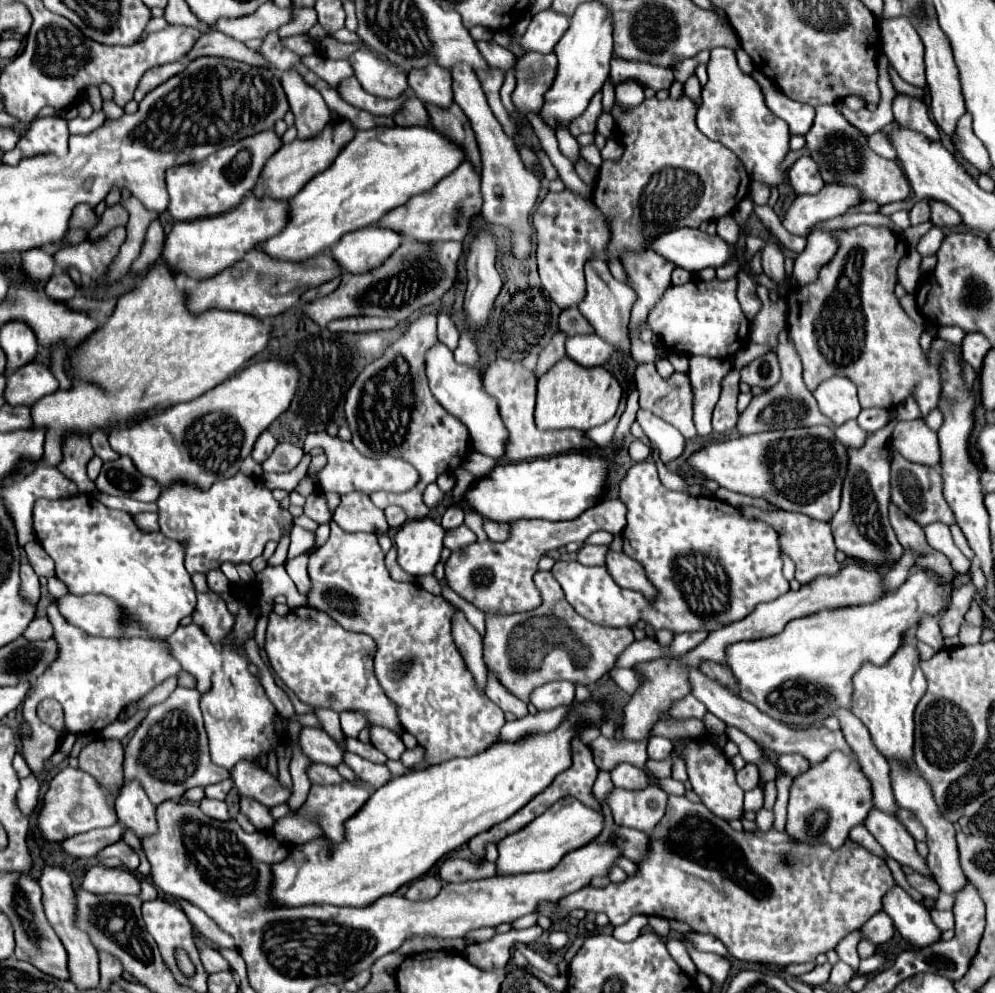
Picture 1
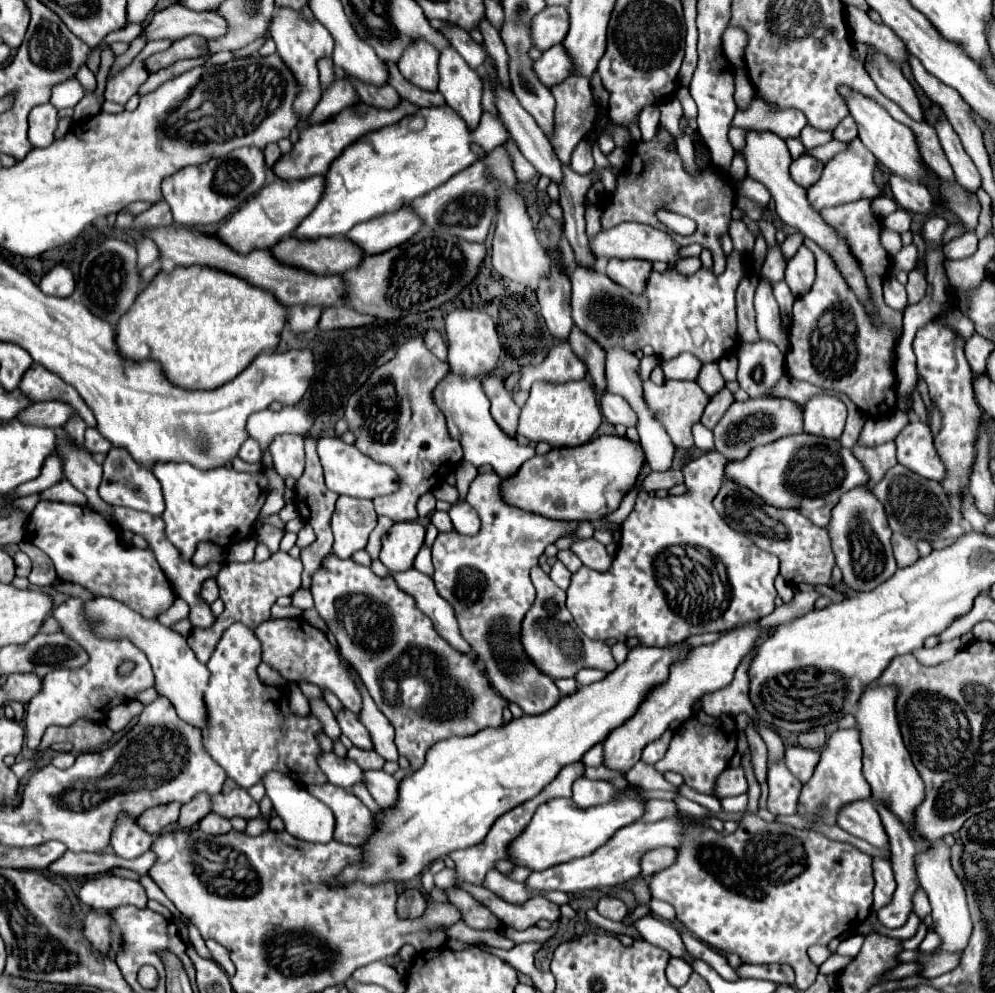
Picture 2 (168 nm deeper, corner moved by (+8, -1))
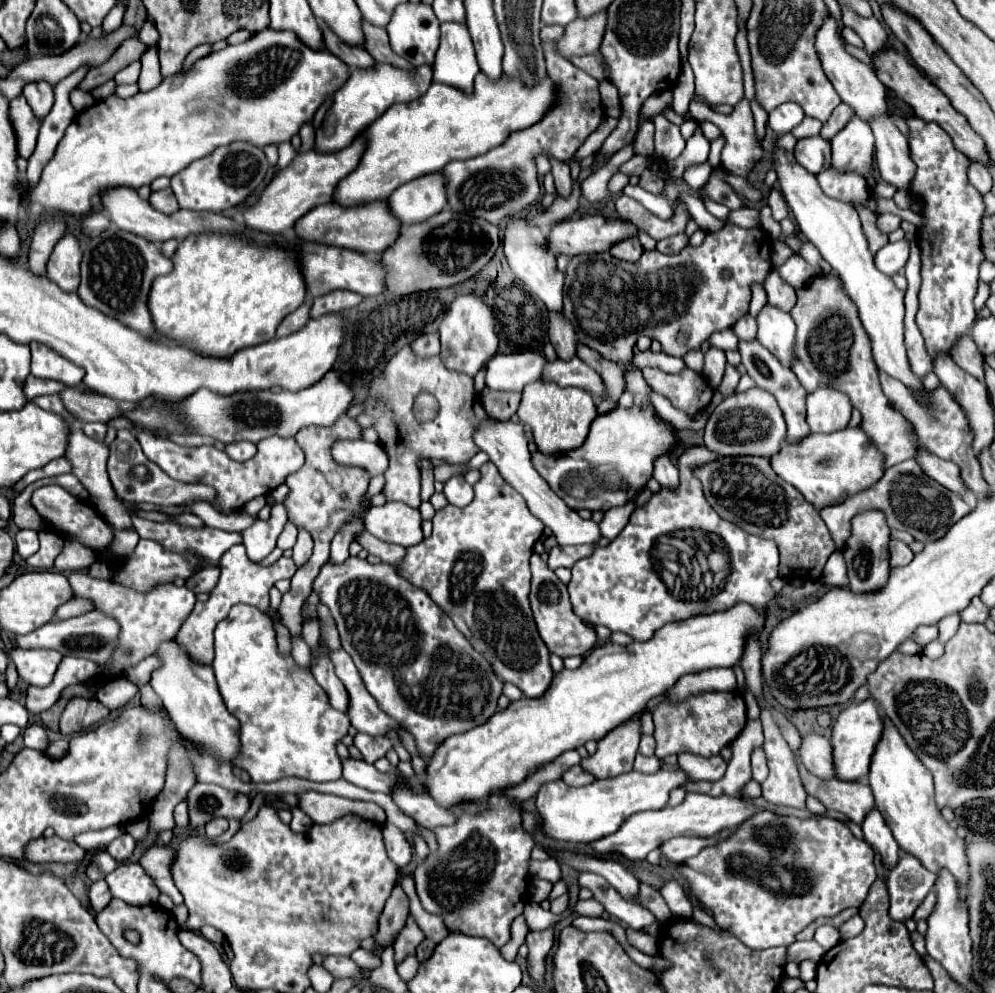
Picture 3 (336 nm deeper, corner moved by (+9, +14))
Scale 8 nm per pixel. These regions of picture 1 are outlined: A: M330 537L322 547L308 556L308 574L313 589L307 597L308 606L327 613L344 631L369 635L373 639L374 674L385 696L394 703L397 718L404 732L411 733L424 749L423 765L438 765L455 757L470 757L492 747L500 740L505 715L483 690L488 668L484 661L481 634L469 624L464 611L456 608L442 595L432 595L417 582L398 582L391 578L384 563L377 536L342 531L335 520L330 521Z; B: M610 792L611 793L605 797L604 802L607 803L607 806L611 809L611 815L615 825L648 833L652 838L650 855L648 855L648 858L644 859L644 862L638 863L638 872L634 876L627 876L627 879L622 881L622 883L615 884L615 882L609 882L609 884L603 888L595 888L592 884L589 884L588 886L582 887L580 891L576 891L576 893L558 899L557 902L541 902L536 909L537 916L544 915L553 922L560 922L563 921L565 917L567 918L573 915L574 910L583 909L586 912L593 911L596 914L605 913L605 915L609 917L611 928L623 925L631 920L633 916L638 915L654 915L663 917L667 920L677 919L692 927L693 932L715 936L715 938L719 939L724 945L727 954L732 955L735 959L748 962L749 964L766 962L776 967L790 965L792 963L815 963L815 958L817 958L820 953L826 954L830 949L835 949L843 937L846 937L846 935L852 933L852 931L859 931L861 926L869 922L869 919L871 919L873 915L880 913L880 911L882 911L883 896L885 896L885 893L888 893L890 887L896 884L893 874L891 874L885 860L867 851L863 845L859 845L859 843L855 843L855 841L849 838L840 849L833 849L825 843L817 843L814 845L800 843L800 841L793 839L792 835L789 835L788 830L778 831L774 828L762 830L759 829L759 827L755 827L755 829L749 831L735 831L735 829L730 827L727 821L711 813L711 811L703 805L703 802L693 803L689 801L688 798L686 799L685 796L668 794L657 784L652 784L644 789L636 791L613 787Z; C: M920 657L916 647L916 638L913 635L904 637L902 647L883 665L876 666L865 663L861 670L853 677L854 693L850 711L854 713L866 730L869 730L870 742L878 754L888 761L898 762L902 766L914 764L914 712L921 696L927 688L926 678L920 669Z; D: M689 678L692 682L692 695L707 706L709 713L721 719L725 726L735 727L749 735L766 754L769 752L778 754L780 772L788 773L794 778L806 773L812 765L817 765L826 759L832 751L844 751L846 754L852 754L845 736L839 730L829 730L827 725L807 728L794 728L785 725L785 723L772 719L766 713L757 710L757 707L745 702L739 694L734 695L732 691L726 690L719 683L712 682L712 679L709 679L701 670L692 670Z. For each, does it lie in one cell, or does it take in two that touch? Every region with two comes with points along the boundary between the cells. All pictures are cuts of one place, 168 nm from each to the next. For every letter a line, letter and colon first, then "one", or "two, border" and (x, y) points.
A: two, border (456, 608), (451, 615), (452, 640), (466, 668), (482, 691)
B: two, border (668, 794), (665, 812), (650, 833)
C: one
D: two, border (778, 756), (782, 753), (799, 753), (811, 765)

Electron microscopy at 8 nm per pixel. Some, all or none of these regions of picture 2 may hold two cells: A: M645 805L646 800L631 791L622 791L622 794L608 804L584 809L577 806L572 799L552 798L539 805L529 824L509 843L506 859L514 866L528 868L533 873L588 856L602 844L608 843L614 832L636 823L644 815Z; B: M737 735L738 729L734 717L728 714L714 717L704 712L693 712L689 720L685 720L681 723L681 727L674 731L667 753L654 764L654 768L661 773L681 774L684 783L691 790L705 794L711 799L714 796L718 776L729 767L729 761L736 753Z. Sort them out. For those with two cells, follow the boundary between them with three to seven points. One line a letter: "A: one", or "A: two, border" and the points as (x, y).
A: one
B: one

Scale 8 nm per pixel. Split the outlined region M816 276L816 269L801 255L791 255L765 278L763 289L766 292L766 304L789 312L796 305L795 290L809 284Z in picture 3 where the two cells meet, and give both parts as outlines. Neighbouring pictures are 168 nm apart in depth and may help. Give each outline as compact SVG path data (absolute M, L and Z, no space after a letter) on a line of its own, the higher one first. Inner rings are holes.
M791 255L780 267L777 267L777 271L780 278L788 282L794 290L801 289L817 276L816 269L801 255Z
M777 268L768 274L763 283L766 292L766 304L776 306L776 308L789 312L796 305L796 293L788 282L780 278Z

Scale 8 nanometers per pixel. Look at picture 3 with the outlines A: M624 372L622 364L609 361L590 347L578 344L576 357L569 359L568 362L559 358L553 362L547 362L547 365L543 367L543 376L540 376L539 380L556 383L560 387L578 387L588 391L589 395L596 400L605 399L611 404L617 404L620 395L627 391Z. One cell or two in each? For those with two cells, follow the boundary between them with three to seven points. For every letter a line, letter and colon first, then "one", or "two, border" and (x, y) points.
A: two, border (576, 356), (593, 368), (599, 375), (606, 390), (604, 398)

